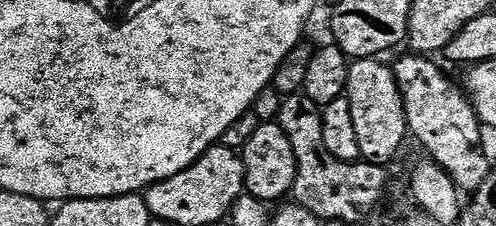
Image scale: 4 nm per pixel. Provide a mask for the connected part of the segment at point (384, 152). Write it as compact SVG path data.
M381 57L353 59L344 95L348 100L348 108L352 108L352 125L356 128L356 140L360 143L362 158L375 164L392 161L401 152L406 138L408 142L404 100L400 96L393 69L382 61Z

